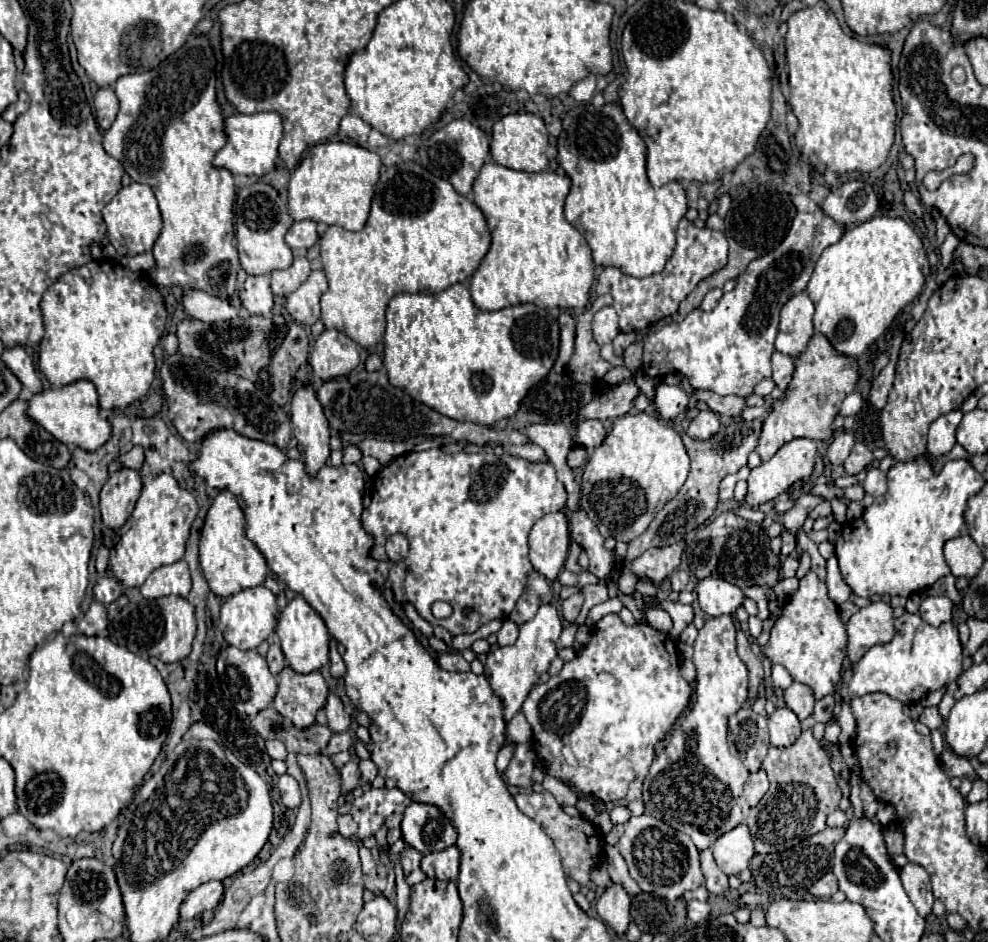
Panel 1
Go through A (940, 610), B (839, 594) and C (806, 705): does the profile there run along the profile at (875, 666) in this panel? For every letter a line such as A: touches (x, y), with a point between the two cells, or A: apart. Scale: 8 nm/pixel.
A: touches (929, 623)
B: apart
C: apart

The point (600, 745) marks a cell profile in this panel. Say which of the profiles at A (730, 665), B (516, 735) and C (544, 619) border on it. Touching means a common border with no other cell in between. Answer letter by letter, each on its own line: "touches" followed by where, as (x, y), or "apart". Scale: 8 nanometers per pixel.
A: touches (682, 713)
B: touches (529, 725)
C: touches (527, 696)

